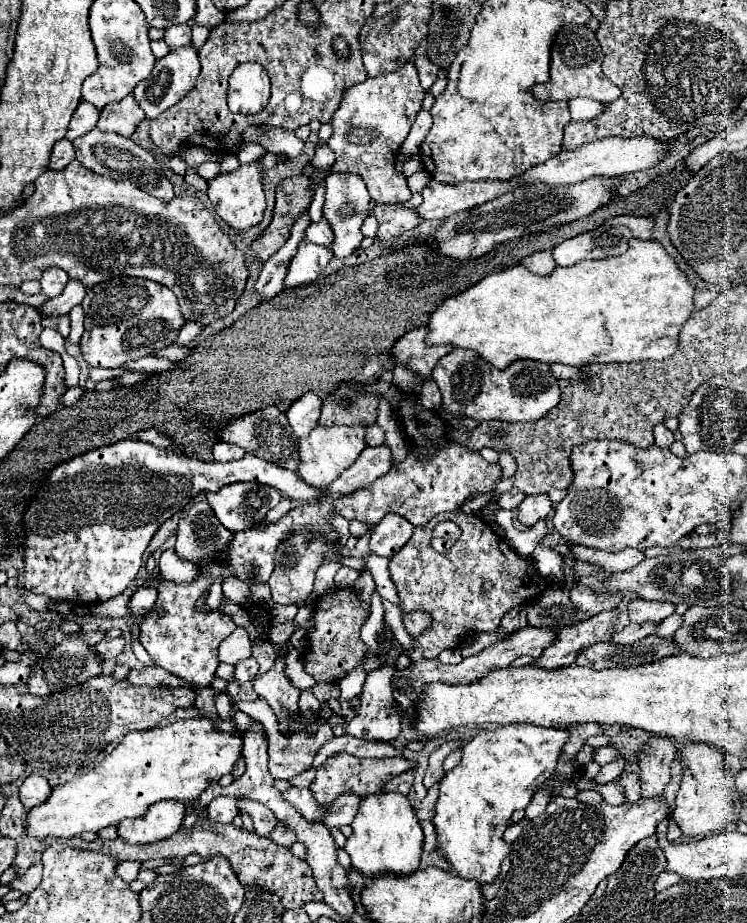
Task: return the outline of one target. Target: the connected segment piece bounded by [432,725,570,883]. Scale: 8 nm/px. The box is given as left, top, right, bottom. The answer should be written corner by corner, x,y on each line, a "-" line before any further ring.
506,725
498,727
498,731
484,731
462,747
462,761
440,781
436,817
432,819
438,833
438,851
462,877
478,883
494,883
498,879
500,863
510,853
510,845
502,841
502,833
506,831
512,813
516,809
526,809
538,787
554,775
554,767
568,737
568,729

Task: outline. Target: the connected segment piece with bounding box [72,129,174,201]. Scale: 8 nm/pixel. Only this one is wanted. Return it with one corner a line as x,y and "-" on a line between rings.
92,129
90,133
78,137
72,141
74,151
76,151
76,159
90,171
98,173
98,175
106,175
112,179
124,179
134,183
136,187
140,187
142,191
162,199
162,201
172,201
174,191
172,191
172,183
166,179
164,173
154,171
154,157
142,149
140,145
136,145
132,139
122,137
118,133
104,133
100,129

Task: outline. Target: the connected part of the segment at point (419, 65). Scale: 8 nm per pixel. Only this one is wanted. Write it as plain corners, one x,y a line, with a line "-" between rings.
414,57
412,59
416,71
418,71
418,79
420,79
420,85
428,91
432,87
432,83
436,81
436,73
438,73
438,67
426,59
426,57

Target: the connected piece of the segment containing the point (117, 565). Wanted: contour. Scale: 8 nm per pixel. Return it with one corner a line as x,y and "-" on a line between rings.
122,441
110,447
100,447
62,463
50,475
50,483
42,487
42,499
26,511
26,549
24,549
24,571
22,585
32,593
48,595
50,599
66,599
76,605
94,605
120,595
134,581
138,569
142,567
142,555
156,533
156,529
174,513
184,509
188,501
200,493
218,491
224,485
236,481
256,481
284,493
286,499
316,501
324,495
322,489
304,483
298,473
286,471
268,463
252,453
238,461
200,461
190,457
180,457
172,451
154,447
144,441

